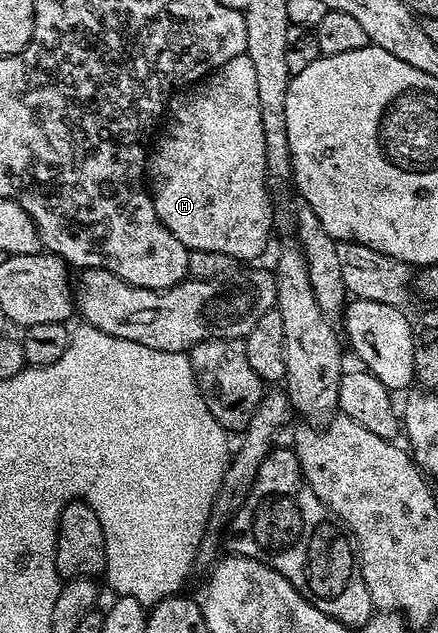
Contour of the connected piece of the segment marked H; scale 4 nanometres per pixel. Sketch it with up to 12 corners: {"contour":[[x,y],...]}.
{"contour":[[251,57],[174,94],[147,155],[190,251],[274,230]]}

